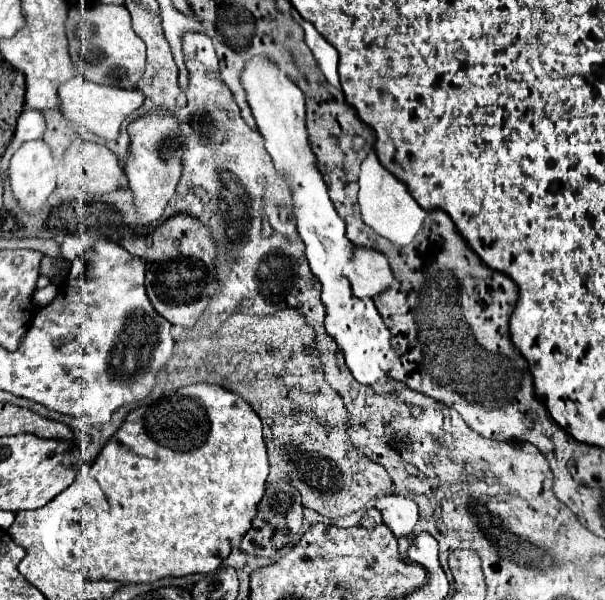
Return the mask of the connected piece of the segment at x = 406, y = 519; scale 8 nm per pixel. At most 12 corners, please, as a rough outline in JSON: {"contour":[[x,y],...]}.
{"contour":[[378,498],[384,524],[394,536],[408,536],[418,522],[410,498]]}

